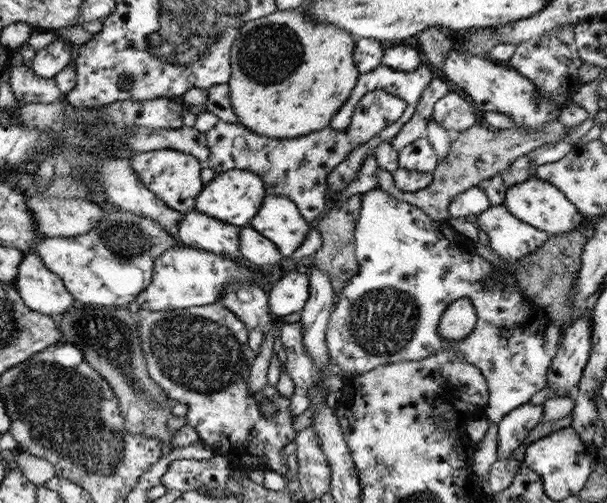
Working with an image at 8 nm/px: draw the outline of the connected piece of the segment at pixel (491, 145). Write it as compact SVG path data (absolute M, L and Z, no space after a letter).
M558 120L544 123L542 127L528 129L520 125L510 126L507 129L499 129L498 132L489 131L481 123L474 124L463 131L453 132L450 140L450 152L444 161L440 161L437 168L433 171L434 179L430 185L418 192L404 192L398 190L393 182L393 176L378 167L378 187L400 201L416 205L423 209L428 216L436 220L449 222L451 219L448 206L456 194L467 191L473 186L481 186L487 179L494 174L506 170L518 158L524 157L528 152L536 150L538 146L550 144L550 142L562 142L566 140L570 129Z

